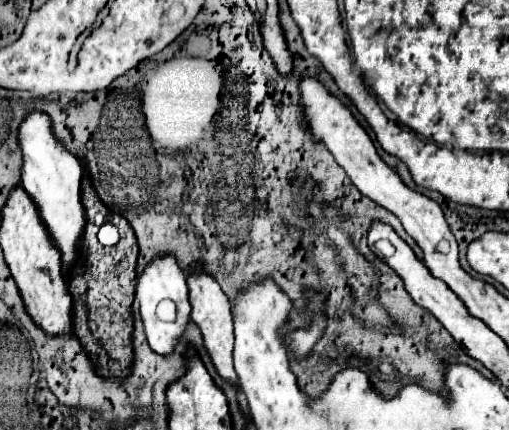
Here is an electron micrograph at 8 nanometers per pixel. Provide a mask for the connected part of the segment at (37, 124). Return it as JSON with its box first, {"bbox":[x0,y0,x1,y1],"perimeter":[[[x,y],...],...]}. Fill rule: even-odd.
{"bbox":[19,111,85,275],"perimeter":[[[31,111],[19,125],[19,149],[23,157],[21,165],[21,185],[27,189],[35,205],[39,205],[39,215],[47,225],[51,237],[61,249],[63,255],[63,273],[67,275],[69,267],[79,257],[79,237],[85,227],[85,209],[81,205],[81,177],[83,169],[75,155],[55,137],[51,117],[43,111]]]}

